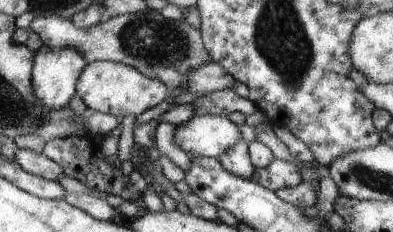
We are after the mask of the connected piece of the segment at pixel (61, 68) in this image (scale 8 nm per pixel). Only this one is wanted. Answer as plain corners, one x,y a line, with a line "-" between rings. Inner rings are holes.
42,45
37,49
32,62
32,85
34,95
40,100
42,107
48,109
69,107
70,98
76,94
76,82
87,63
83,54
73,47
53,49

